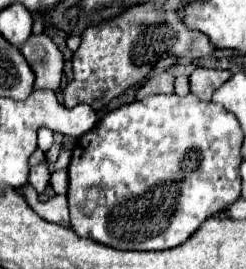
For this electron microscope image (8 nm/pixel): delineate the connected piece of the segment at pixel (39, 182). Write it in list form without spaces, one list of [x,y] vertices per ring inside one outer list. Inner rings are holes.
[[[47,159],[39,163],[37,167],[31,167],[29,171],[29,183],[35,187],[37,193],[43,193],[45,187],[49,185],[49,171],[47,171]]]

